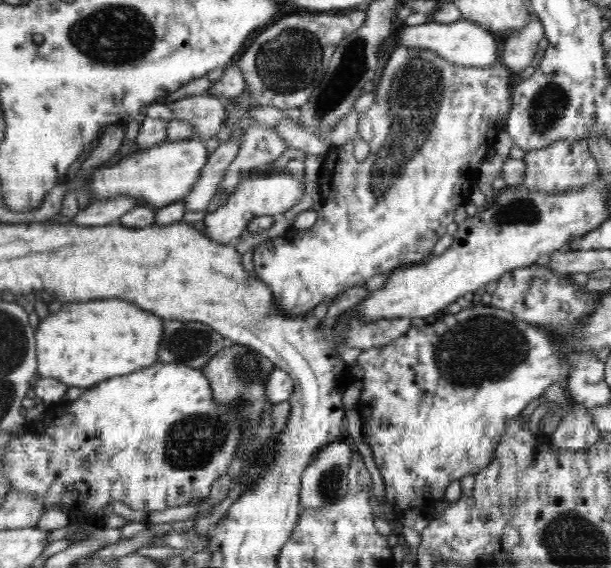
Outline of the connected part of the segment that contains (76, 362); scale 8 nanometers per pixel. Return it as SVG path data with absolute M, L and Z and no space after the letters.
M119 298L66 302L57 313L47 314L36 328L38 372L43 377L54 377L68 386L91 388L99 382L149 367L158 361L163 323L161 318Z

